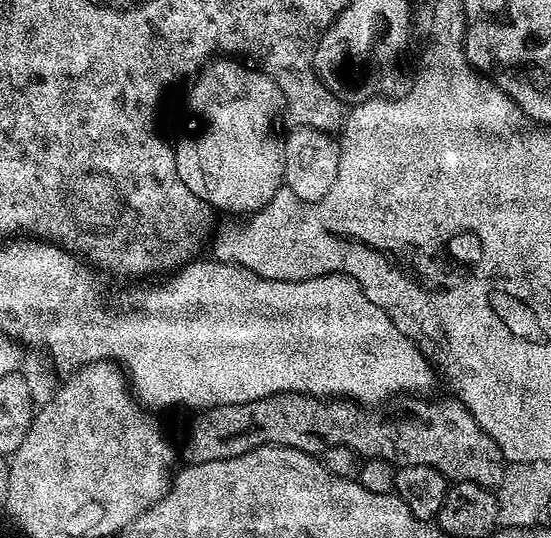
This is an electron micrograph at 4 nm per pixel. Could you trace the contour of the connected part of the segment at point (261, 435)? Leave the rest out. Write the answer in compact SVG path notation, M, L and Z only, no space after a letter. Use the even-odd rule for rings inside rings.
M278 391L275 395L261 397L257 401L208 407L200 410L198 414L196 414L199 416L192 421L191 428L187 431L187 444L184 445L183 451L181 447L181 455L182 458L183 455L187 458L186 462L188 464L193 464L204 463L205 461L221 461L229 457L237 457L238 455L244 455L247 451L253 450L254 447L292 447L298 451L304 451L306 455L318 456L329 445L345 445L349 449L353 449L356 456L369 459L383 459L396 468L404 467L405 465L429 465L433 469L440 471L449 481L476 483L488 489L498 488L505 466L505 452L501 449L497 449L497 441L493 441L493 437L489 437L489 433L485 433L485 429L481 425L477 425L476 419L469 413L469 409L465 409L465 405L460 403L458 399L454 397L446 397L447 399L427 398L431 397L420 397L415 393L404 393L398 397L392 398L390 401L384 402L382 405L364 405L358 401L352 401L342 397L320 397L317 395L302 395L296 391Z

